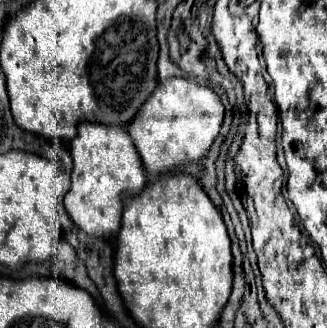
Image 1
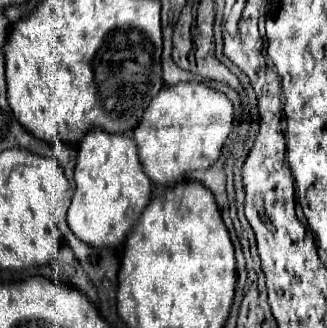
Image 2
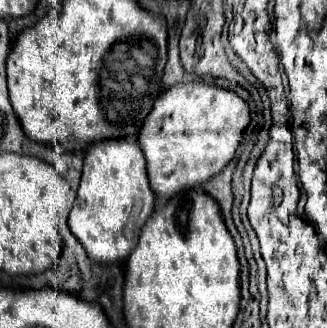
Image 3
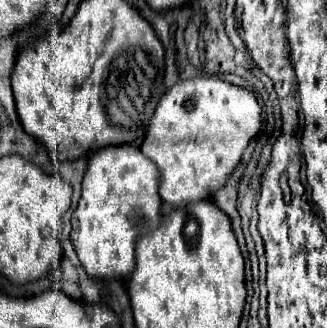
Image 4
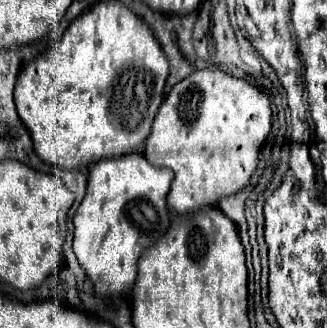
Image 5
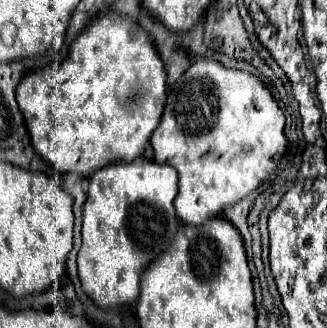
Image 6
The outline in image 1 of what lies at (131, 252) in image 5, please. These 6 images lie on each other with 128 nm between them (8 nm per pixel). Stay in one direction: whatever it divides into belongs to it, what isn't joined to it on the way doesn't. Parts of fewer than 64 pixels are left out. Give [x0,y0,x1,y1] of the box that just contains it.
[66,122,146,236]

